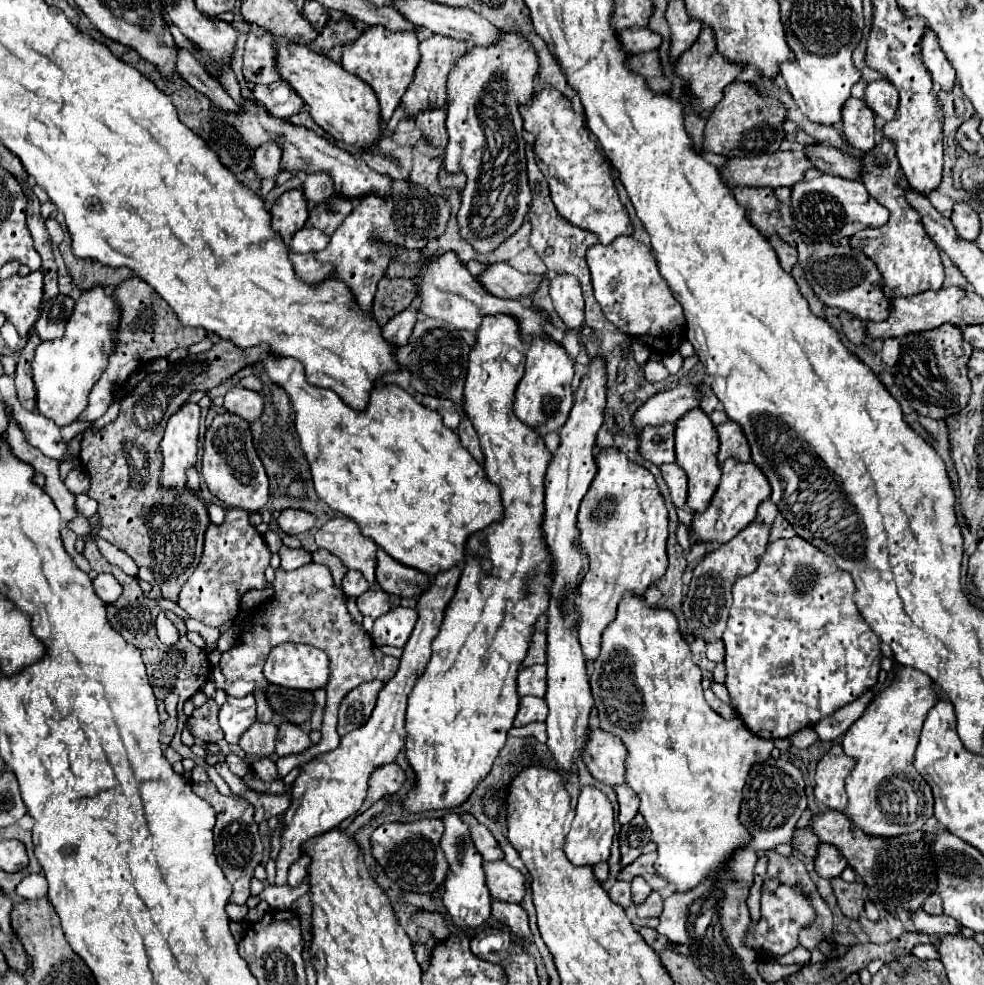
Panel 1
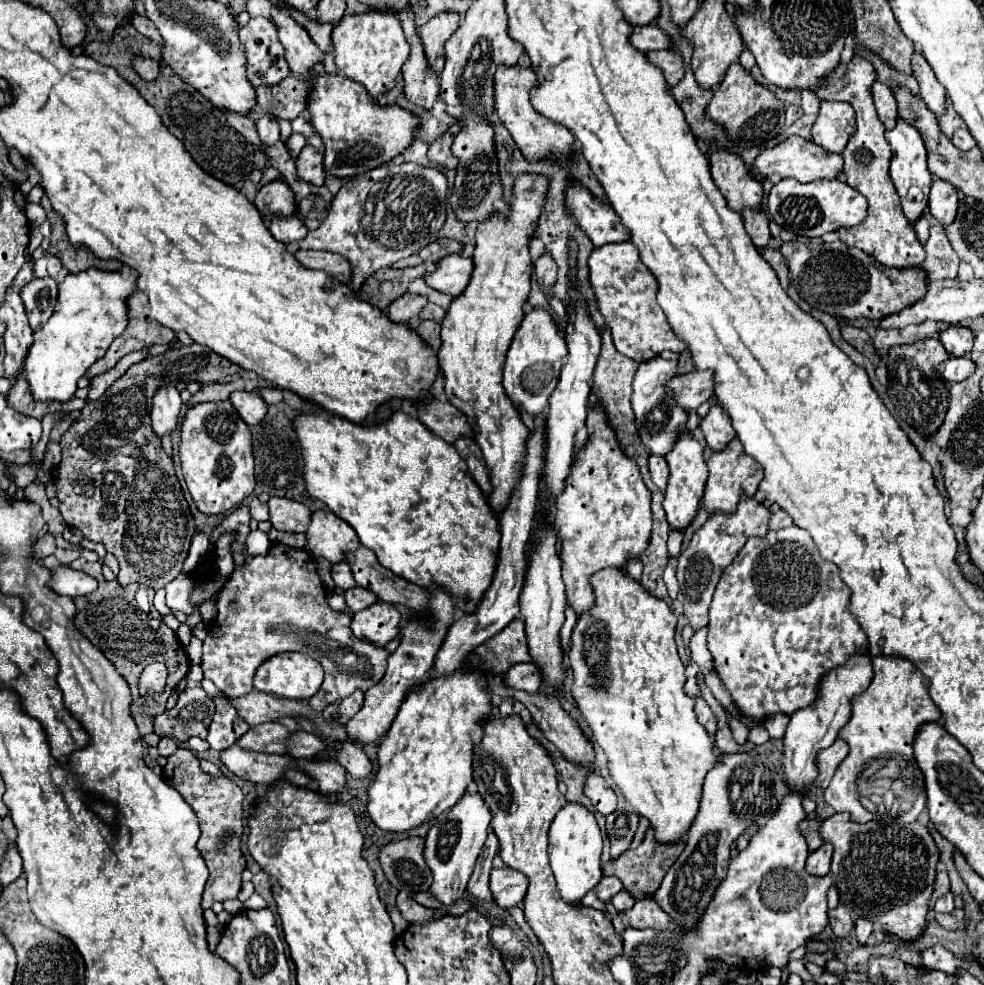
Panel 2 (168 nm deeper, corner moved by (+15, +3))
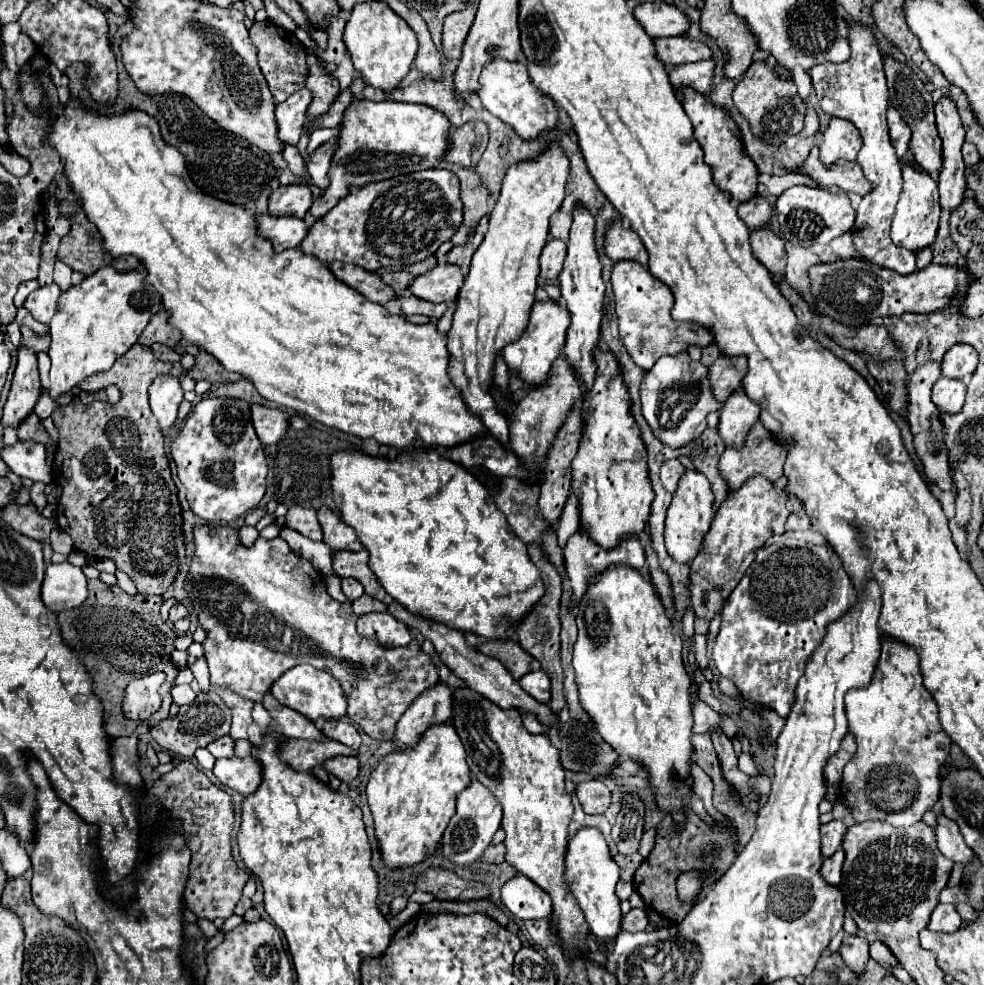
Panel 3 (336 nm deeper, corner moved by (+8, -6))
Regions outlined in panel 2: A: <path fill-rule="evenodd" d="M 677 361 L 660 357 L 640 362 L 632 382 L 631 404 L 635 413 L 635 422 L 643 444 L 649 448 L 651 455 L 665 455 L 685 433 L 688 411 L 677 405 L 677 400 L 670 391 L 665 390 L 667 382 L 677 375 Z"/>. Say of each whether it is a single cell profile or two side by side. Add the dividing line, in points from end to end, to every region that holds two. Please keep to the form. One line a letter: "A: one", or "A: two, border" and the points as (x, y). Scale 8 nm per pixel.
A: one

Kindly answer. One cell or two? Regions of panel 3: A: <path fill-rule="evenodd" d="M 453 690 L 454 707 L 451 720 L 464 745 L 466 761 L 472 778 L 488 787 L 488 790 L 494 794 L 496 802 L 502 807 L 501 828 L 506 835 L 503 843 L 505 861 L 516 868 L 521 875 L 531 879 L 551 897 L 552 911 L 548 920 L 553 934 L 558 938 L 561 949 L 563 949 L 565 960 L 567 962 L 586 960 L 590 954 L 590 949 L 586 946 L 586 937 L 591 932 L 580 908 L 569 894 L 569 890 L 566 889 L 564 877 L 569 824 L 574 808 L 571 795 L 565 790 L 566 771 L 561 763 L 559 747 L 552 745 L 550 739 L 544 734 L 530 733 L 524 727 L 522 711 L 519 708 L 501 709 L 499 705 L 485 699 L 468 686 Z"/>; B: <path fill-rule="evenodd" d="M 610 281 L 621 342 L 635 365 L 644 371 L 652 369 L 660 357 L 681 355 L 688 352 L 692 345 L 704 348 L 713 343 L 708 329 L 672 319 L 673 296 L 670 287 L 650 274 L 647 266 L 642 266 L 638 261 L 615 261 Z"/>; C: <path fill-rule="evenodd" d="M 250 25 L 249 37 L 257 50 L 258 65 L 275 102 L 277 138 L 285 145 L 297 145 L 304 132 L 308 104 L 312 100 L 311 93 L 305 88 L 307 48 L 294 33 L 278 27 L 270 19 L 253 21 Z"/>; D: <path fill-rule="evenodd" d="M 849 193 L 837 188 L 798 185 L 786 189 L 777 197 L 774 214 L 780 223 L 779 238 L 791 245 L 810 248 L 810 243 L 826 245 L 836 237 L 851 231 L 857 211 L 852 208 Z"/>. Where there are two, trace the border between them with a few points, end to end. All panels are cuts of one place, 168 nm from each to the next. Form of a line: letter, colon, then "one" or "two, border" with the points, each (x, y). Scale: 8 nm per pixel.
A: one
B: one
C: two, border (304, 88), (298, 89), (275, 106)
D: one

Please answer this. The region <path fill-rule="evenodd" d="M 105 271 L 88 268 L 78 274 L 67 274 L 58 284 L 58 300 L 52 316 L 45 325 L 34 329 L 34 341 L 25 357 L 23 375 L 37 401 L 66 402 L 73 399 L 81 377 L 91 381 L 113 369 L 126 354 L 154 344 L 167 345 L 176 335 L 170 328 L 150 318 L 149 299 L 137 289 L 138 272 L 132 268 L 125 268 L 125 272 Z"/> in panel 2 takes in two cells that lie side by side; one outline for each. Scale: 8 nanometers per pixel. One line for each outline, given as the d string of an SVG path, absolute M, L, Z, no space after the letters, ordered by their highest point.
M88 268L78 274L67 274L58 284L58 300L52 316L45 325L34 329L34 341L25 357L23 375L37 401L66 402L73 399L79 379L92 364L105 356L113 340L127 328L128 302L137 289L138 272L132 268L125 268L125 272L105 271Z
M135 289L133 295L130 295L128 307L127 328L113 340L105 356L87 369L84 374L87 380L91 381L92 378L113 369L113 366L116 366L126 354L154 344L167 345L176 335L170 328L150 318L149 299L141 290Z

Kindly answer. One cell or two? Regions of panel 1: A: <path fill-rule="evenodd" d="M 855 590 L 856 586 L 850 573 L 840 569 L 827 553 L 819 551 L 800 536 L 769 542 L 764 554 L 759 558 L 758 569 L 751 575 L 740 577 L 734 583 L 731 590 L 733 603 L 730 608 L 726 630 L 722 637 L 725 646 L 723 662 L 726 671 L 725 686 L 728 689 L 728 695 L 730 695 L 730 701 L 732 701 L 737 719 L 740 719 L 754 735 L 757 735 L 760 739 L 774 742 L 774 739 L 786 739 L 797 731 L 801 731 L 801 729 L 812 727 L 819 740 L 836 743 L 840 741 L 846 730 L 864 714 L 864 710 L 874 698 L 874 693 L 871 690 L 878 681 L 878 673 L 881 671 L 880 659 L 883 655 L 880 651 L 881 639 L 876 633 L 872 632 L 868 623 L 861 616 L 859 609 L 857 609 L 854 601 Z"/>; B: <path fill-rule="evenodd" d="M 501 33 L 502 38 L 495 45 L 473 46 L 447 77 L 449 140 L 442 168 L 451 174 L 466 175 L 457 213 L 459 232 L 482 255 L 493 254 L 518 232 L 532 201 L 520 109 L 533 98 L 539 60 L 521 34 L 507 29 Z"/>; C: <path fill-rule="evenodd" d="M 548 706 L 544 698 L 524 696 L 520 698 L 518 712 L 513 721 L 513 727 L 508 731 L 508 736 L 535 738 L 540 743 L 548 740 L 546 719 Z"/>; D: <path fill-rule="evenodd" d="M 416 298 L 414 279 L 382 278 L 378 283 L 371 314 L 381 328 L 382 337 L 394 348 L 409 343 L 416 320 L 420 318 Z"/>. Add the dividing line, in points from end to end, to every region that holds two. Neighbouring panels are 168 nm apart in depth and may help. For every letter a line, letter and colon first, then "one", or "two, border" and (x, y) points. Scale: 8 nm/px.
A: two, border (870, 691), (863, 692), (854, 700), (836, 709), (831, 714), (824, 716), (814, 727)
B: one
C: two, border (544, 722), (534, 720), (523, 726), (513, 726)
D: two, border (414, 305), (407, 306), (400, 312), (397, 312), (380, 327)

